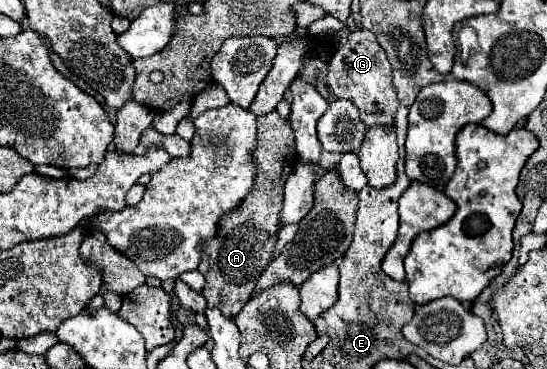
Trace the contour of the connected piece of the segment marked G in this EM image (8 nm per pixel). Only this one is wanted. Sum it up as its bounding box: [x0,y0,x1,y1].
[327,28,399,128]

